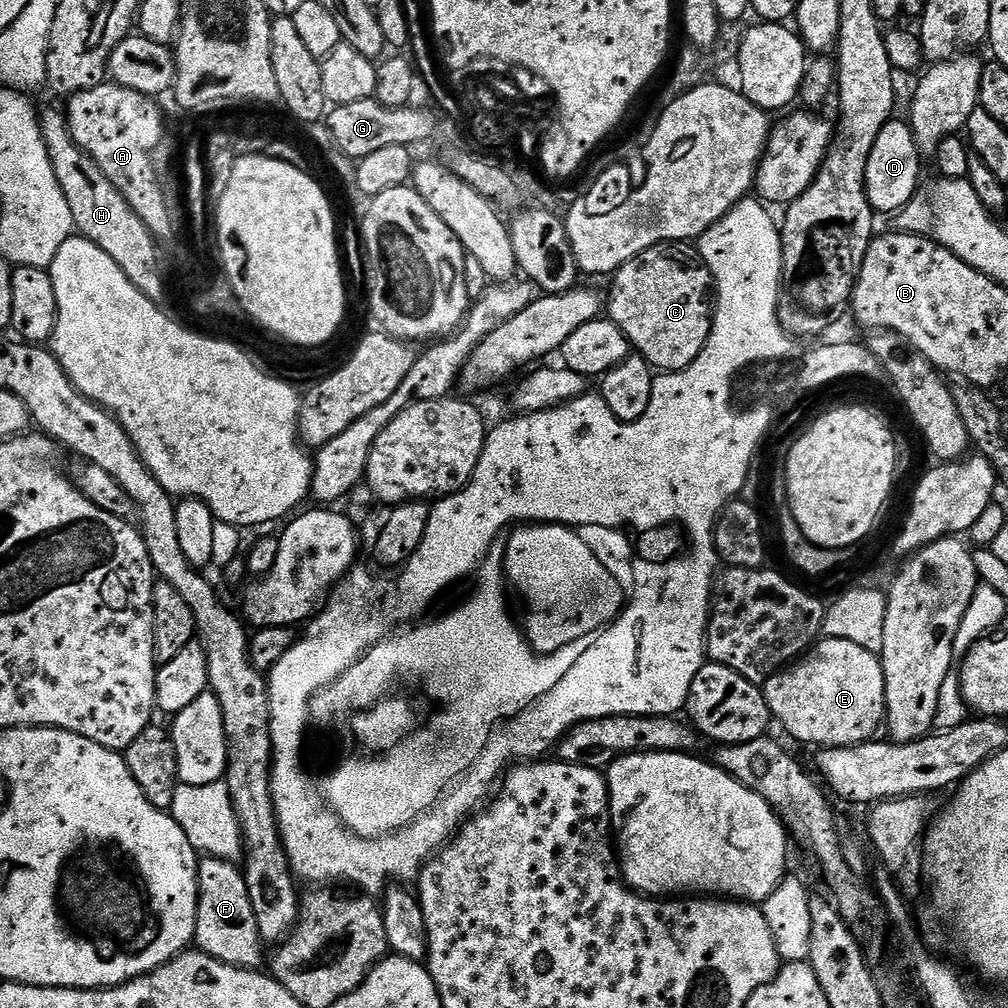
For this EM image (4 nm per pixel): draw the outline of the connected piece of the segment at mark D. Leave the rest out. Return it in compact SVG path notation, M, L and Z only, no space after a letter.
M899 118L889 120L872 147L866 168L866 188L868 201L873 213L900 212L916 196L920 184L920 159L922 153L911 127Z

